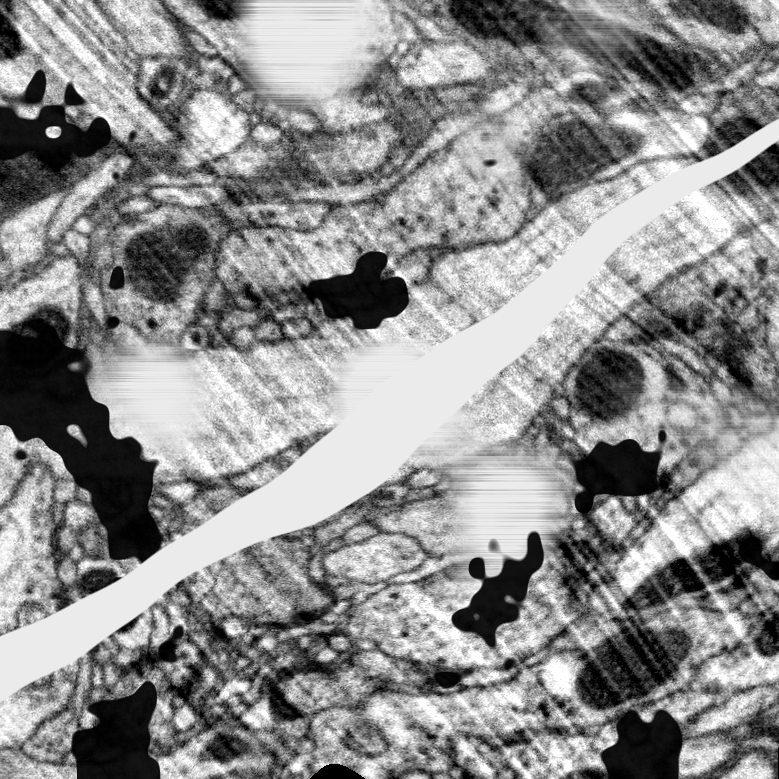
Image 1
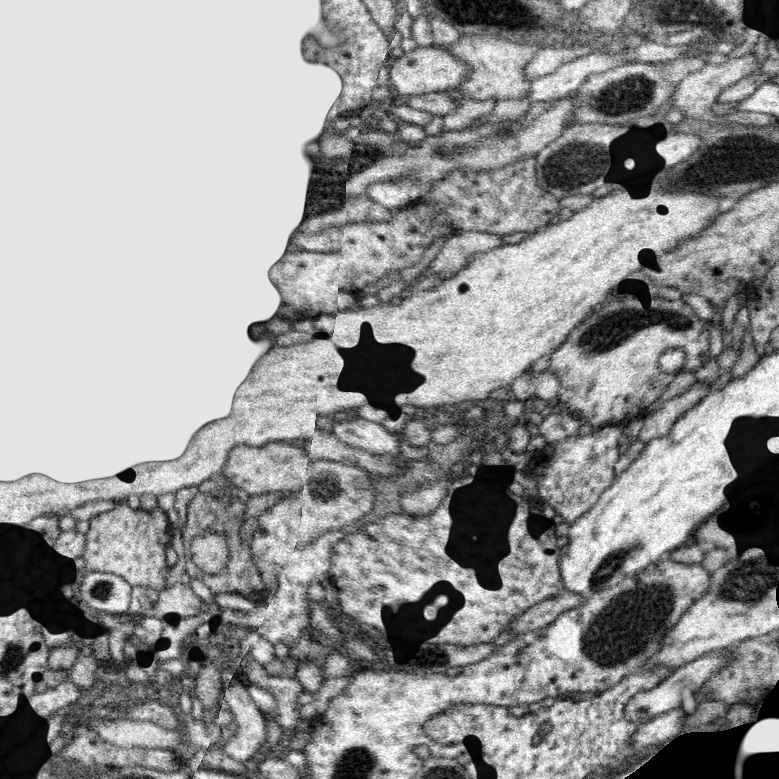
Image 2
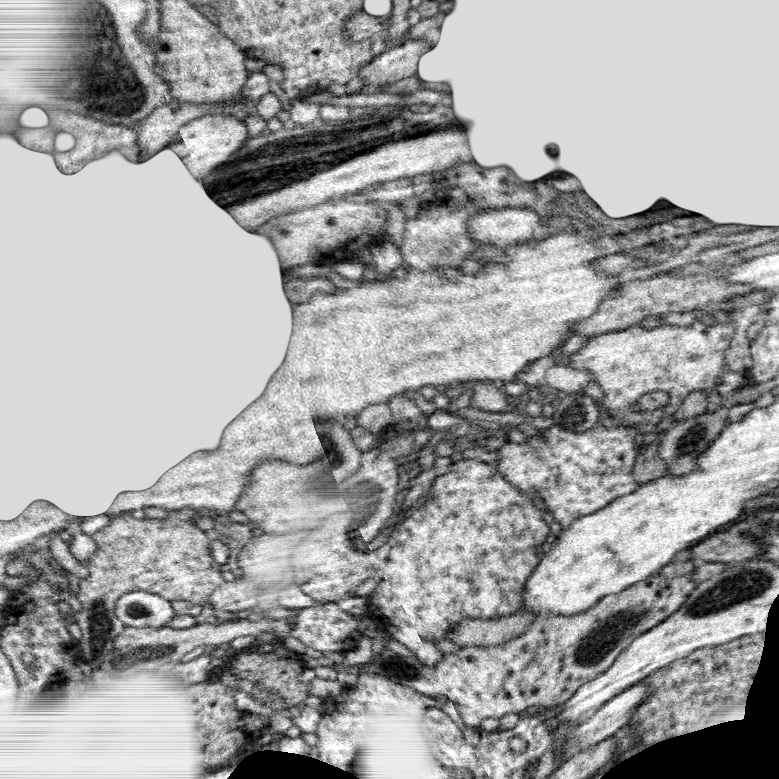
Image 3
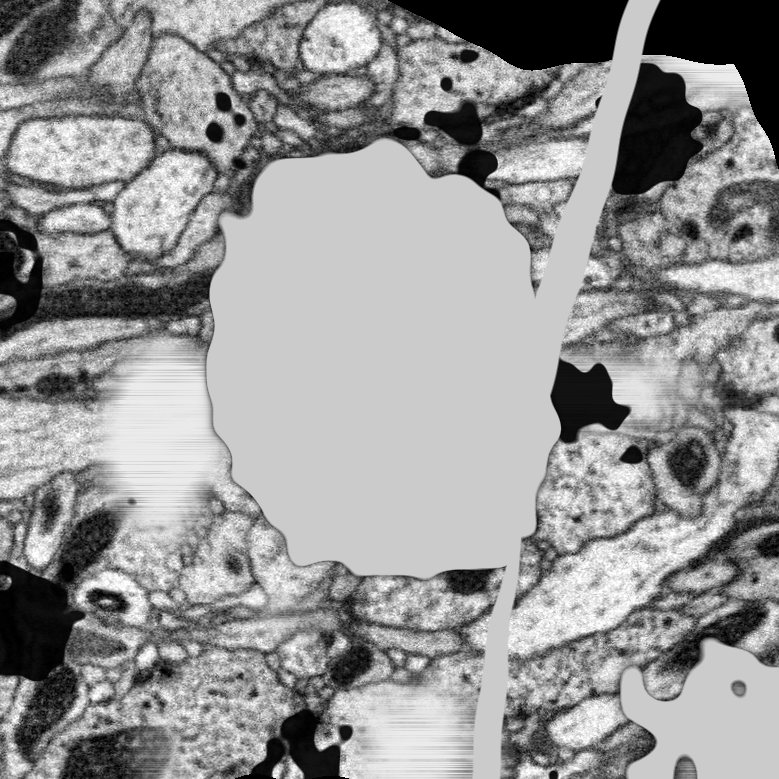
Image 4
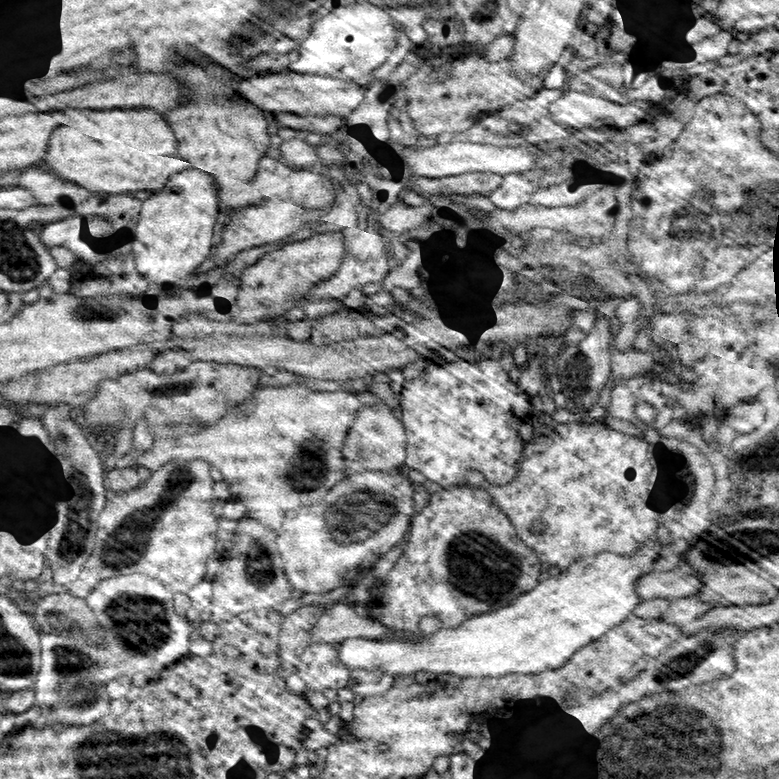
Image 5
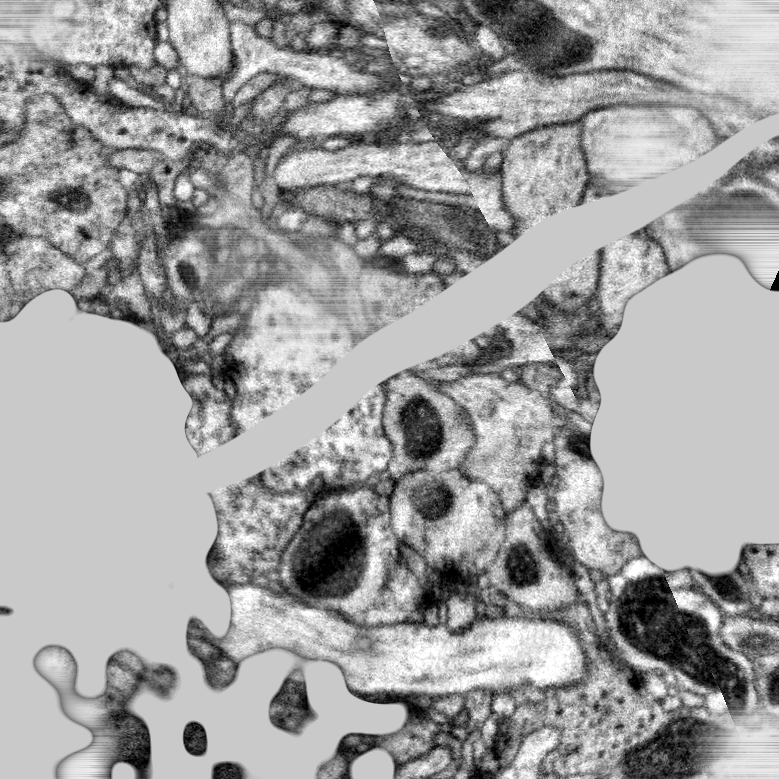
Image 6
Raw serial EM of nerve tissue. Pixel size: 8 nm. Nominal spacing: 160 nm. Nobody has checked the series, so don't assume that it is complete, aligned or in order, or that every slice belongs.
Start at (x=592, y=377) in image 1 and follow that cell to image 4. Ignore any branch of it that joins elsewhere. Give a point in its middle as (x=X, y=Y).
(x=659, y=360)

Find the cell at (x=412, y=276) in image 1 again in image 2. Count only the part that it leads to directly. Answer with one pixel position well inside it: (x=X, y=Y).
(x=455, y=257)

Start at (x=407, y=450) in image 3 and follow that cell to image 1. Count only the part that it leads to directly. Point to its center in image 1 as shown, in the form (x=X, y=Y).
(x=386, y=556)

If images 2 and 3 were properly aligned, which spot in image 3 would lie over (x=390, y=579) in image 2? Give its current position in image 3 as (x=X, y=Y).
(x=398, y=578)

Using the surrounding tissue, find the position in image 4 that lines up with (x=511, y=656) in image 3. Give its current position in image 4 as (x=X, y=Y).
(x=522, y=667)

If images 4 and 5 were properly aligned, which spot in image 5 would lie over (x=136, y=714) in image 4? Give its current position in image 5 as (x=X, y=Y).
(x=161, y=722)

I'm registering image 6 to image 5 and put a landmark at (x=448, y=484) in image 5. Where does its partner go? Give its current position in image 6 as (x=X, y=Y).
(x=350, y=477)

